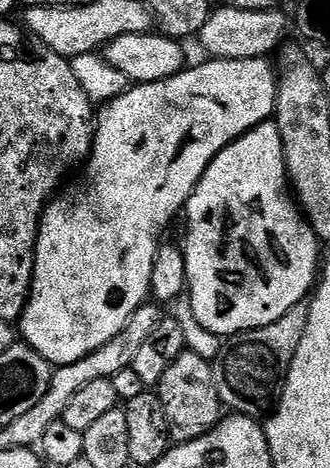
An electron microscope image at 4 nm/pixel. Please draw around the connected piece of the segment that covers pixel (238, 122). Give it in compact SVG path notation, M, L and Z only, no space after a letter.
M216 58L206 60L200 66L184 68L180 74L174 74L160 82L141 82L132 85L125 93L117 98L112 98L106 103L104 110L100 109L97 114L95 128L95 143L91 145L91 156L85 163L87 170L87 182L80 186L68 185L62 192L56 193L55 197L43 207L43 219L39 221L39 235L35 245L35 271L31 281L31 296L27 300L27 307L23 310L23 316L19 319L18 329L23 329L22 341L33 347L46 362L52 367L58 368L65 364L82 362L85 356L89 356L97 348L109 344L117 332L125 328L125 324L137 312L139 306L148 301L151 292L151 277L153 276L153 264L161 245L163 233L167 225L175 218L175 213L186 207L191 194L197 188L201 176L209 168L213 159L222 152L230 142L236 142L242 134L254 126L268 121L275 113L275 87L277 85L277 70L274 65L270 66L267 58L254 58L253 60L225 60Z

